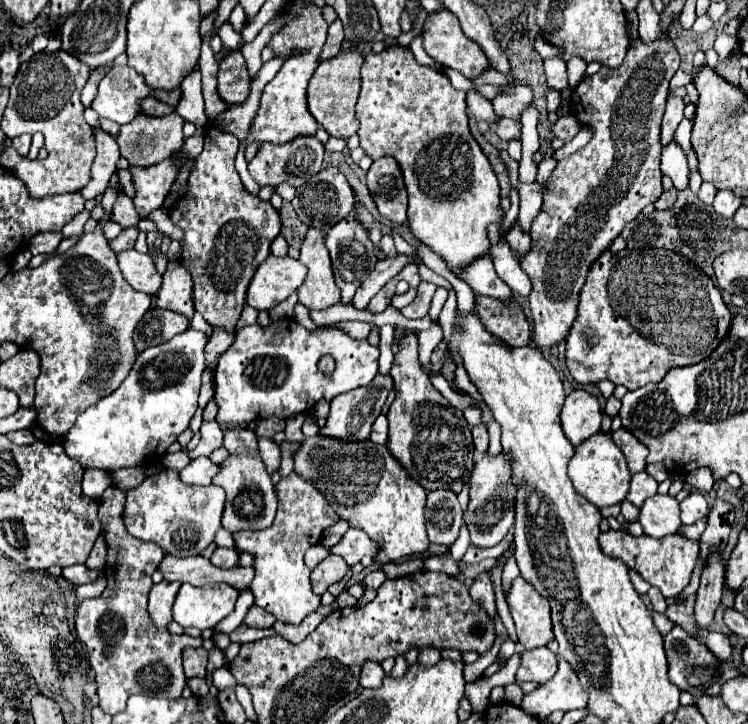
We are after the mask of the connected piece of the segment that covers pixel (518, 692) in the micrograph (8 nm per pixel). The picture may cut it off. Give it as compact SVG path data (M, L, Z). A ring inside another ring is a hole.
M508 684L508 686L504 686L504 690L506 690L506 700L508 702L512 702L514 706L520 706L522 704L524 692L522 692L522 688L518 684Z

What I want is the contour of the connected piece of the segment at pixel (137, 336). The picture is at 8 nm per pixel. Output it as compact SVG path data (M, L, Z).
M154 308L148 310L146 316L138 322L138 328L134 330L134 346L140 354L142 350L150 346L158 346L166 340L170 340L176 334L182 334L188 328L188 320L182 314Z

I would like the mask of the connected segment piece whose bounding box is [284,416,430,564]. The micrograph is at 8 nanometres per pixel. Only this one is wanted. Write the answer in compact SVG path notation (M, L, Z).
M288 418L284 428L288 442L300 442L294 452L294 470L322 492L342 520L352 528L364 530L380 544L378 562L396 562L408 554L426 552L430 544L424 528L426 490L410 480L410 474L390 456L390 450L372 440L344 442L322 434L304 436L298 418Z

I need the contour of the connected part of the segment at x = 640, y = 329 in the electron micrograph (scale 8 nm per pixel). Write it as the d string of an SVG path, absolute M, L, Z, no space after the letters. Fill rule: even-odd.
M618 236L610 250L606 250L590 268L590 276L580 292L578 314L566 342L568 370L580 384L610 380L628 390L636 390L648 382L660 382L672 366L690 366L710 356L728 332L732 320L732 312L722 302L714 282L686 256L658 248L646 250L644 254L623 250L625 248L625 240Z

